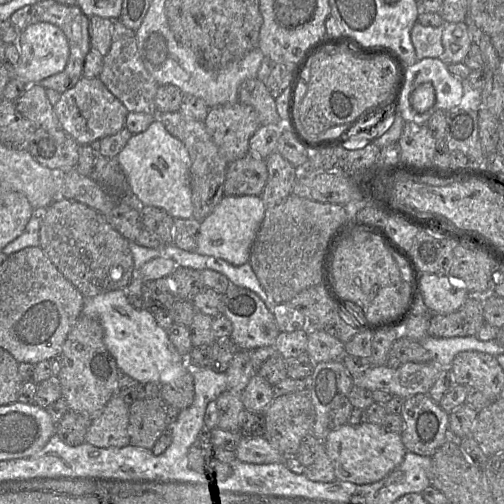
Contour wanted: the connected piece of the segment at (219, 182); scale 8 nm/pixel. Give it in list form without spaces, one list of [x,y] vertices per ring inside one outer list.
[[[180,112],[158,113],[158,118],[167,131],[185,145],[189,153],[193,218],[202,221],[224,197],[224,181],[228,163],[220,155],[204,121],[187,118]]]

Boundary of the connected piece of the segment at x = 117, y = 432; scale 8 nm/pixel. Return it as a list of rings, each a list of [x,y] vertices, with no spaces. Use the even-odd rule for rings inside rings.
[[[118,394],[90,421],[85,442],[96,447],[124,447],[130,443],[129,406]]]

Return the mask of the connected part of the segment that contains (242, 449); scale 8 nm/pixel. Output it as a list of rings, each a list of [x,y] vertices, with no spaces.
[[[240,437],[236,447],[236,460],[246,463],[270,464],[285,460],[265,437]]]

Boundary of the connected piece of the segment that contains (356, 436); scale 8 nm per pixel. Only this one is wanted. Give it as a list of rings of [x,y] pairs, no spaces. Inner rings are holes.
[[[348,422],[332,428],[322,444],[331,461],[335,479],[356,484],[371,484],[385,478],[402,463],[407,453],[400,434],[371,422],[360,425]]]

